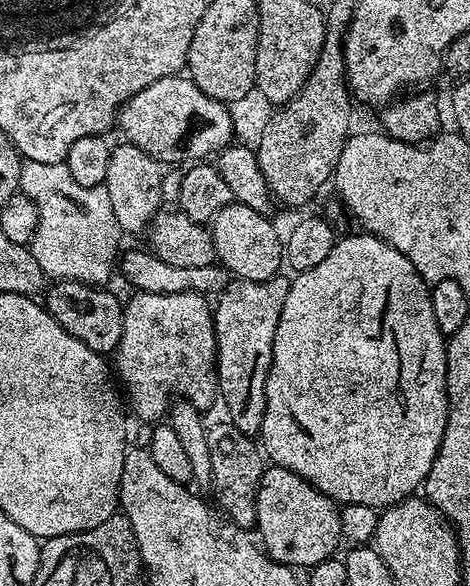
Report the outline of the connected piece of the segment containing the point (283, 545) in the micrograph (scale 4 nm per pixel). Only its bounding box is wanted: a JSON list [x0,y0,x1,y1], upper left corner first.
[256,465,342,569]

